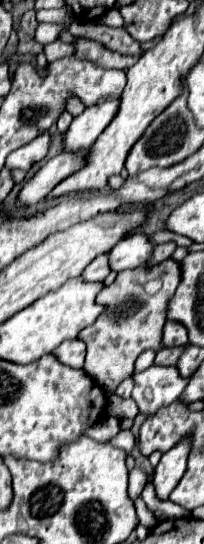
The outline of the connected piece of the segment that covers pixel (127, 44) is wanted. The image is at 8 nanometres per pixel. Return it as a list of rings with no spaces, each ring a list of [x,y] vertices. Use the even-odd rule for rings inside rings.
[[[72,22],[68,30],[72,32],[72,36],[84,36],[84,38],[98,40],[106,48],[110,48],[118,54],[126,54],[126,56],[140,56],[142,54],[140,42],[134,40],[124,26],[112,28],[112,26],[104,26],[104,24],[94,26],[92,22],[86,22],[86,24],[84,22]]]

